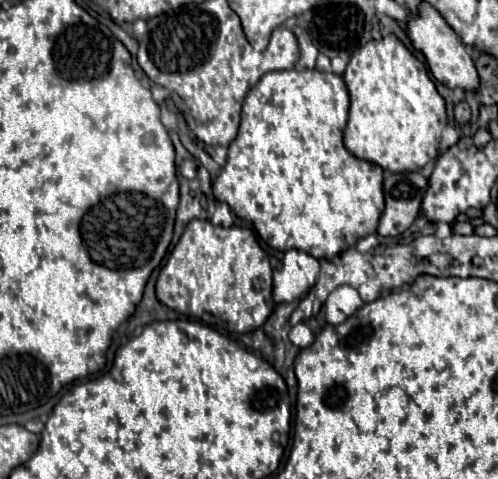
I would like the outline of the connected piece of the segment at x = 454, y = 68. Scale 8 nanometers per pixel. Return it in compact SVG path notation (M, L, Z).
M422 3L420 13L412 15L412 21L408 21L406 27L408 27L408 35L414 43L414 47L424 53L432 75L440 83L444 83L450 89L462 89L462 91L470 91L470 93L476 93L480 89L480 79L478 79L472 57L468 55L466 47L462 45L462 41L454 33L454 29L440 17L440 13L434 7L430 7L428 3Z

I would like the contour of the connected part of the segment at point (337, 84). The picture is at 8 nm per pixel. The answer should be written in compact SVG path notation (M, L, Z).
M308 69L308 71L272 71L266 73L246 95L244 105L242 105L242 121L240 121L240 131L238 137L230 143L228 147L228 161L222 167L220 175L214 181L214 197L218 201L224 201L230 205L230 209L244 221L250 221L254 229L258 231L260 239L266 241L272 249L278 251L288 251L288 249L298 249L304 253L310 253L316 259L332 259L334 255L350 249L358 239L370 235L376 231L380 215L384 211L384 189L382 189L382 167L364 159L354 157L342 143L342 131L348 121L348 89L344 85L344 79L341 75L334 73L322 73L318 69Z

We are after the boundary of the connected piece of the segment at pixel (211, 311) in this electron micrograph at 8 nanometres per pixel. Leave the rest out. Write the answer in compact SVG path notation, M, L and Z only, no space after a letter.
M194 219L182 233L178 247L160 269L158 299L170 309L194 317L210 327L220 325L230 333L250 333L262 327L276 303L272 299L270 259L246 227L216 227Z

